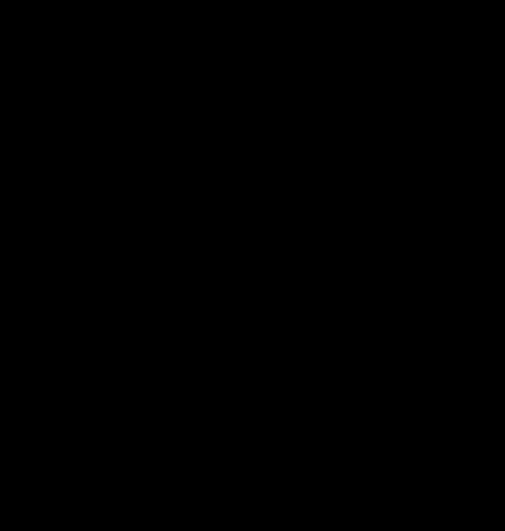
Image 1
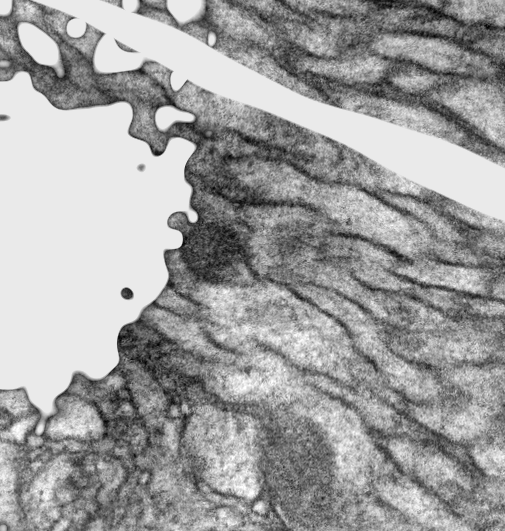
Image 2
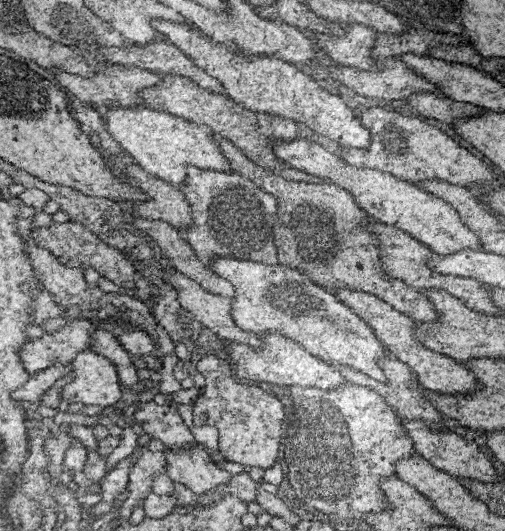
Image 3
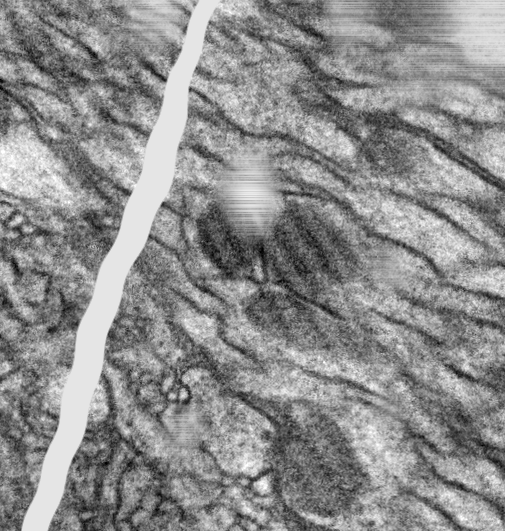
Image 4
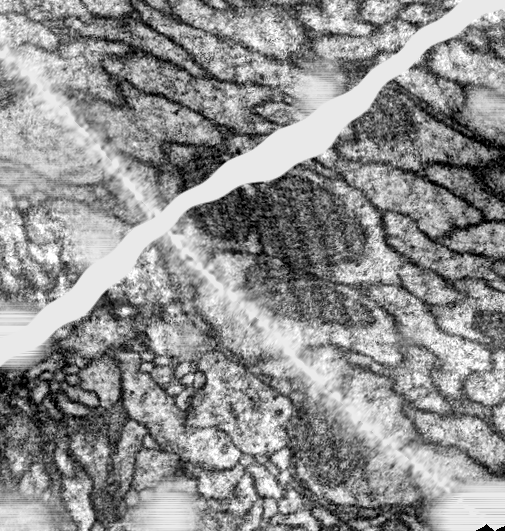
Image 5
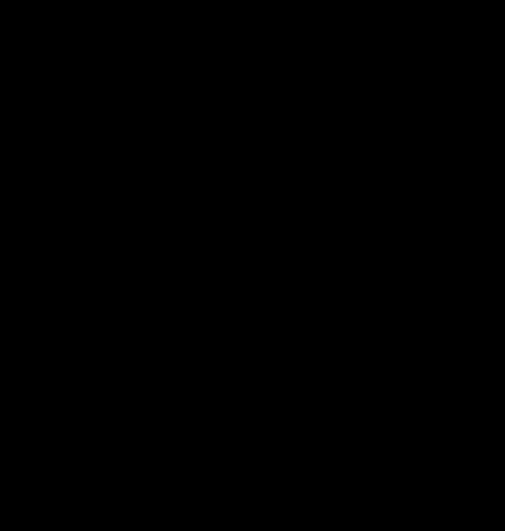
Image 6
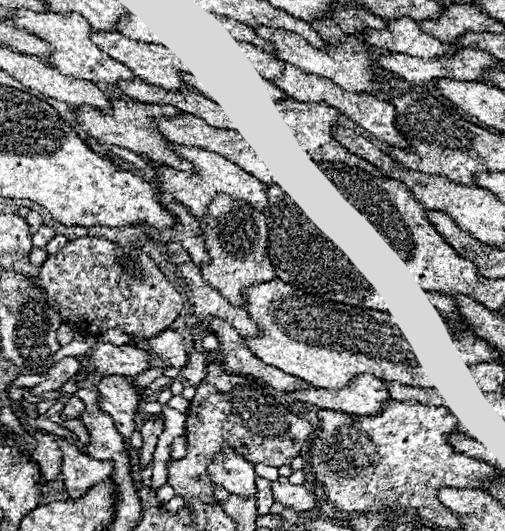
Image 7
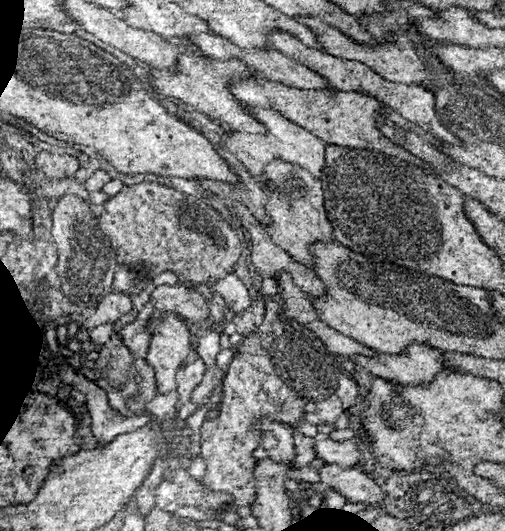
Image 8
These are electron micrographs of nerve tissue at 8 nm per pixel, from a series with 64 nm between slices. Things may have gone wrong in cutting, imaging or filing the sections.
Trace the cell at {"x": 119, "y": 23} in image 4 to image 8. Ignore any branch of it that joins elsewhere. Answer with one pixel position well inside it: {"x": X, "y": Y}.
{"x": 244, "y": 21}

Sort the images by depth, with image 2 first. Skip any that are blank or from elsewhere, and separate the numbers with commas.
2, 3, 4, 5, 7, 8

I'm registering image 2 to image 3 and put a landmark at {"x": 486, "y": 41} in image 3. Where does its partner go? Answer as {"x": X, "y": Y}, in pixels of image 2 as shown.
{"x": 469, "y": 12}

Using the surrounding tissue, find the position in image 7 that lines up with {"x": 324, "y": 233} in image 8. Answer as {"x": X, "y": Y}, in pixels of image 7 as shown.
{"x": 270, "y": 278}

